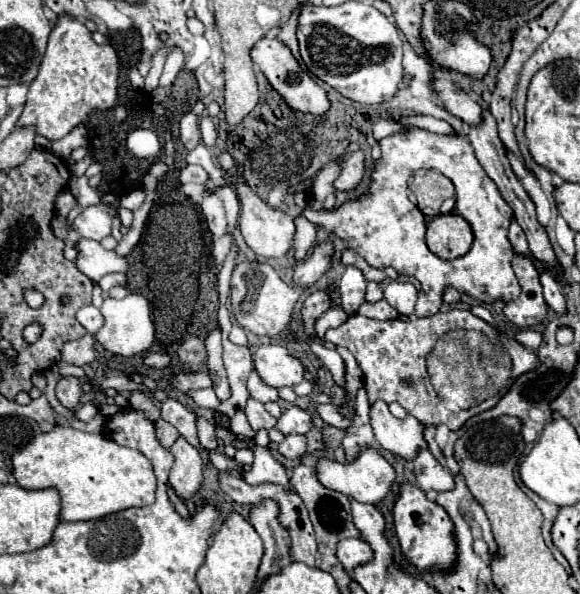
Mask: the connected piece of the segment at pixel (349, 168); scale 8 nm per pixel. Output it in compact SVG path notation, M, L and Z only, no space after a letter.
M355 152L355 154L343 164L343 170L341 170L339 178L337 178L335 184L333 184L337 190L355 188L355 186L359 184L361 176L363 176L363 172L365 172L365 168L363 168L363 158L365 158L363 152Z

